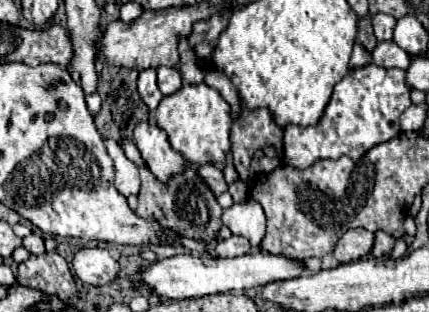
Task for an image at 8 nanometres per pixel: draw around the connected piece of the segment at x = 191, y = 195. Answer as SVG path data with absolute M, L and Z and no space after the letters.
M139 166L139 176L141 176L141 190L137 194L139 204L137 204L137 216L153 216L153 220L161 220L165 228L173 230L179 236L185 238L195 238L209 242L217 236L221 224L221 206L217 204L215 194L211 188L205 184L205 180L197 174L195 166L185 166L181 174L173 174L171 180L165 184L157 180L147 166Z

